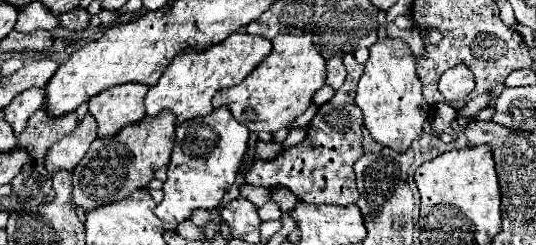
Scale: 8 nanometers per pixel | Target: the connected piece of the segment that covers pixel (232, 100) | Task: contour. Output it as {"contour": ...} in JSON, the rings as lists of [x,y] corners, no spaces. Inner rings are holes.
{"contour":[[[278,34],[272,40],[272,52],[256,66],[256,70],[252,70],[252,74],[248,74],[248,78],[244,78],[238,86],[218,90],[212,98],[212,106],[226,106],[250,132],[278,132],[304,114],[314,92],[324,86],[324,74],[326,60],[312,44],[312,34]]]}

